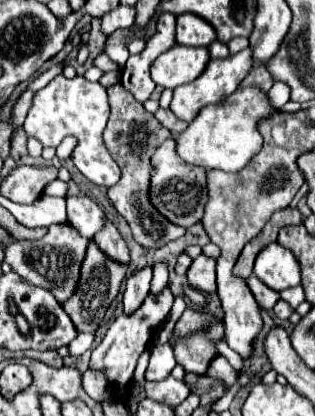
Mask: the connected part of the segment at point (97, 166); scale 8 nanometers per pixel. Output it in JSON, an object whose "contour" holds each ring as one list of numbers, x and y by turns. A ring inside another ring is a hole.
{"contour":[[63,74,55,76,45,88,35,92,33,106,25,118,27,136,37,138,43,146,57,148,61,140,71,134,77,140,77,146,71,154,75,168,87,176,93,184,115,184,119,182,119,166,111,158,103,142,103,128,109,118,107,90,99,82,89,82,85,76,65,78]]}

